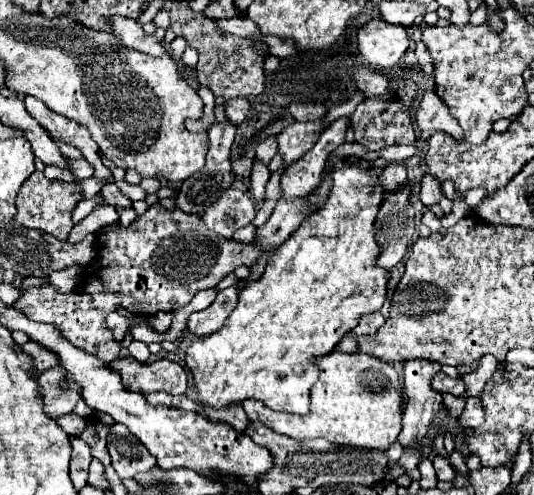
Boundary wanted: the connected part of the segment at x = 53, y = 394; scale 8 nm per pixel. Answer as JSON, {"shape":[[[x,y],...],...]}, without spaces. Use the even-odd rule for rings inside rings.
{"shape":[[[52,367],[48,371],[44,371],[38,381],[40,381],[40,395],[44,399],[44,413],[52,419],[58,419],[62,415],[72,413],[74,405],[80,399],[80,391],[76,387],[70,389],[62,389],[58,383],[62,381],[64,371],[60,371],[60,367]]]}

